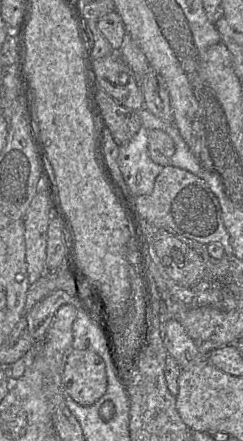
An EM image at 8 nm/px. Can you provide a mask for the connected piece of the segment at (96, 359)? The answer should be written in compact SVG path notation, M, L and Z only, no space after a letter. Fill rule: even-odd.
M71 349L61 374L65 397L82 406L90 406L106 392L107 375L102 358L95 352Z

